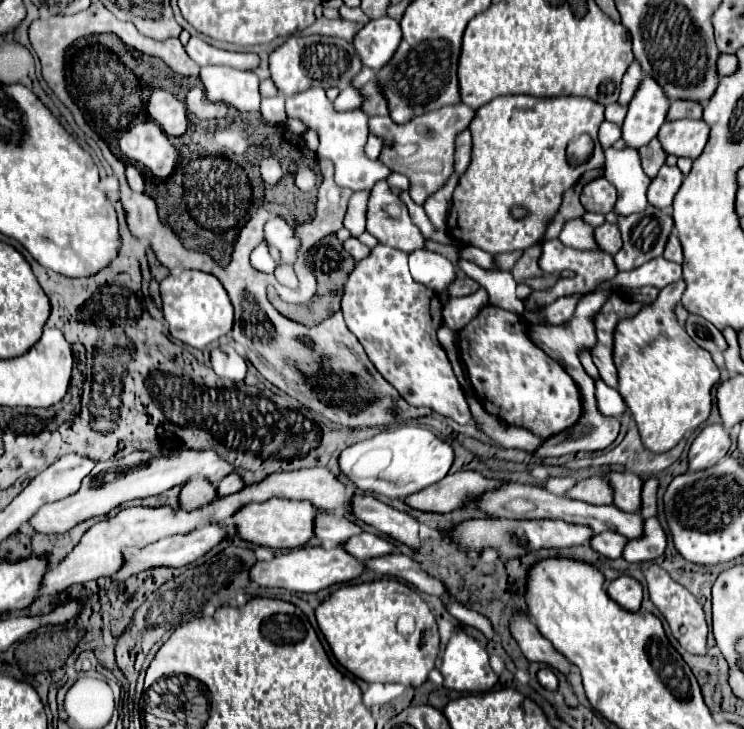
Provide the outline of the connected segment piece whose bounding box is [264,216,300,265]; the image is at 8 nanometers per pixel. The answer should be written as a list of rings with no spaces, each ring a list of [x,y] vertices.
[[[280,216],[270,220],[264,226],[264,230],[266,230],[266,242],[268,244],[276,246],[278,250],[291,250],[290,264],[292,265],[296,261],[298,248],[300,248],[300,238],[296,236],[296,230],[292,226],[288,226],[286,220]]]

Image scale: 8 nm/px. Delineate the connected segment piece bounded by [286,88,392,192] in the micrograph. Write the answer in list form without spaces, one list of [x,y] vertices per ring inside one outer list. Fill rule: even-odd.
[[[308,88],[294,96],[286,96],[286,114],[302,118],[308,128],[320,134],[318,154],[334,162],[334,180],[338,186],[350,188],[352,192],[372,190],[376,182],[388,180],[388,176],[392,174],[388,166],[380,166],[378,160],[370,160],[364,152],[368,138],[368,116],[362,110],[336,112],[322,88]]]

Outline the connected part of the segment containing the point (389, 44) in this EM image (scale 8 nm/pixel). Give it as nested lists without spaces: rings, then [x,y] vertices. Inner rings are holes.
[[[382,16],[378,20],[370,20],[354,36],[354,48],[364,66],[378,70],[396,52],[400,38],[402,38],[400,24],[388,16]]]

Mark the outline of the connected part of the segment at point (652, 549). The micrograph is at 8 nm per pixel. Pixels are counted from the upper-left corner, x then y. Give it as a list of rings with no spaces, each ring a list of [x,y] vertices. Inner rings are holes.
[[[658,518],[646,520],[646,536],[642,540],[630,540],[624,548],[622,558],[630,564],[644,564],[660,558],[666,550],[666,532]]]

